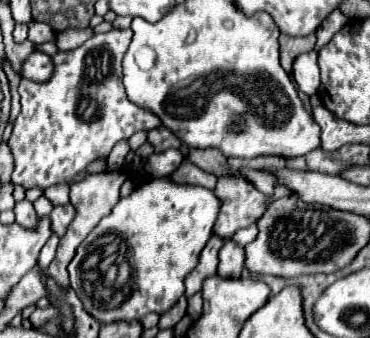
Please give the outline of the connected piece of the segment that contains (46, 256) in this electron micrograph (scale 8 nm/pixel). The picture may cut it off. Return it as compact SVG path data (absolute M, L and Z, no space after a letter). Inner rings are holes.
M52 235L52 237L46 241L46 245L42 247L40 257L38 257L38 265L40 265L42 269L46 269L48 263L54 259L54 255L56 255L56 247L58 247L58 241L60 241L60 237L58 237L58 235Z

